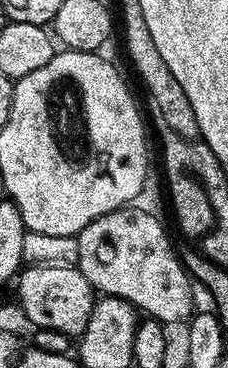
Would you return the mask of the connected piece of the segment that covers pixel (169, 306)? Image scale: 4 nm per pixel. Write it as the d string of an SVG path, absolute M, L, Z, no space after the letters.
M123 208L108 212L104 216L92 220L92 224L88 224L88 228L84 228L76 235L78 240L78 260L76 263L78 270L84 276L84 280L88 280L88 284L94 287L99 295L123 298L135 310L163 324L182 321L185 323L196 310L194 294L190 291L192 279L186 273L186 268L176 250L174 254L174 246L170 243L170 238L166 235L161 220L146 210L134 209Z

